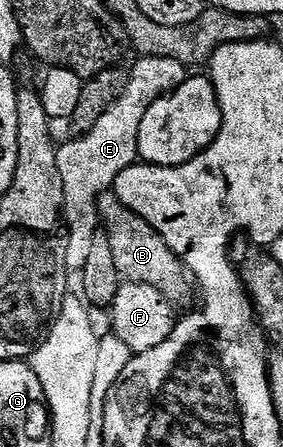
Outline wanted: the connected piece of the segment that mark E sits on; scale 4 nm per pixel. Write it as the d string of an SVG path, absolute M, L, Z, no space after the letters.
M161 56L152 58L140 57L139 63L135 67L130 67L129 84L125 92L93 124L93 128L88 134L81 134L72 137L72 142L60 145L57 149L57 172L61 172L63 181L63 208L65 211L65 233L67 235L67 268L71 272L81 272L85 268L85 260L89 257L89 248L93 248L93 236L100 233L101 223L99 220L99 197L108 193L114 187L117 176L125 172L125 168L136 165L139 158L139 133L141 132L141 120L145 120L145 112L157 99L162 98L164 94L171 93L189 76L188 67L182 66L177 60L165 60Z

